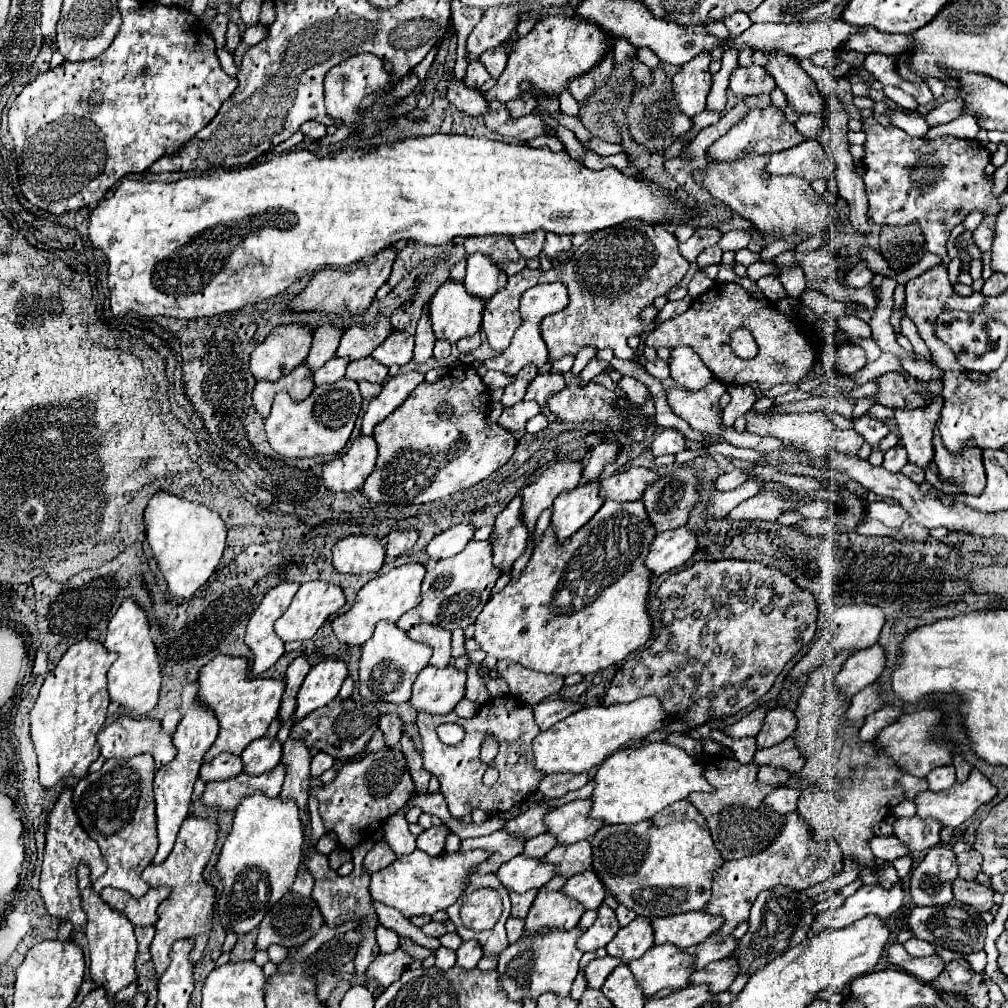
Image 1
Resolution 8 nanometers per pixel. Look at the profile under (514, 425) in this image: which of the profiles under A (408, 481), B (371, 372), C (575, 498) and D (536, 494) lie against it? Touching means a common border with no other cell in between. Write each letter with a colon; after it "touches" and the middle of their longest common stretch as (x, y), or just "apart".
A: touches (504, 427)
B: apart
C: apart
D: apart

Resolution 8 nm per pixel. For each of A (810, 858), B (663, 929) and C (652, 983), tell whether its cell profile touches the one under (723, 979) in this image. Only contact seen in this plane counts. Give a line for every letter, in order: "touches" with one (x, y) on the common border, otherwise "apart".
A: touches (713, 961)
B: apart
C: touches (691, 975)

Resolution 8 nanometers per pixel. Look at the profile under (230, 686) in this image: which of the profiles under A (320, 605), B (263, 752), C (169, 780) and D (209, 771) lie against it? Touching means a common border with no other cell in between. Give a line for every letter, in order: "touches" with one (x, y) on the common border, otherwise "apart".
A: apart
B: touches (250, 743)
C: touches (218, 724)
D: touches (220, 753)

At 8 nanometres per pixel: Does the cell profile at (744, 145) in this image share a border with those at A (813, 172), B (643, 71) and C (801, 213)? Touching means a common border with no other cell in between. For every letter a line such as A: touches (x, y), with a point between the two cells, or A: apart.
A: touches (786, 149)
B: apart
C: touches (738, 157)

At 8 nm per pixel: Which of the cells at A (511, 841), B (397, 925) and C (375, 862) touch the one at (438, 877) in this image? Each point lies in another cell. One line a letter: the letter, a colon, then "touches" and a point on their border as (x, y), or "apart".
A: touches (476, 849)
B: touches (391, 907)
C: touches (384, 867)

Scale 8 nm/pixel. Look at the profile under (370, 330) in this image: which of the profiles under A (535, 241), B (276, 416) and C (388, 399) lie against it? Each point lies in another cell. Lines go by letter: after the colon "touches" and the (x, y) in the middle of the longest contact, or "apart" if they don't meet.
A: apart
B: apart
C: apart

